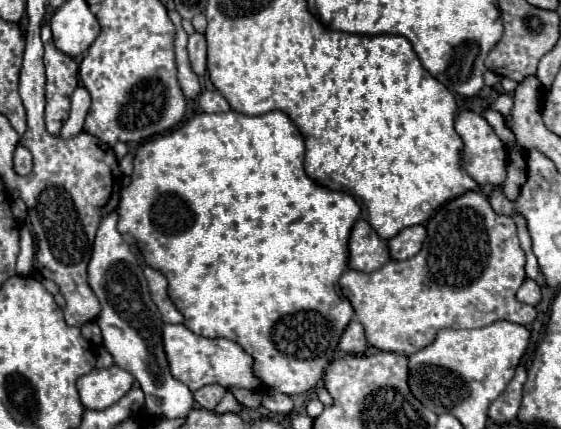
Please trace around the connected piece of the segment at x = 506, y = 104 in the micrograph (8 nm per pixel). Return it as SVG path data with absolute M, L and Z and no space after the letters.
M500 95L498 101L490 105L490 109L496 109L496 111L500 111L504 117L510 117L510 113L512 113L512 95Z

